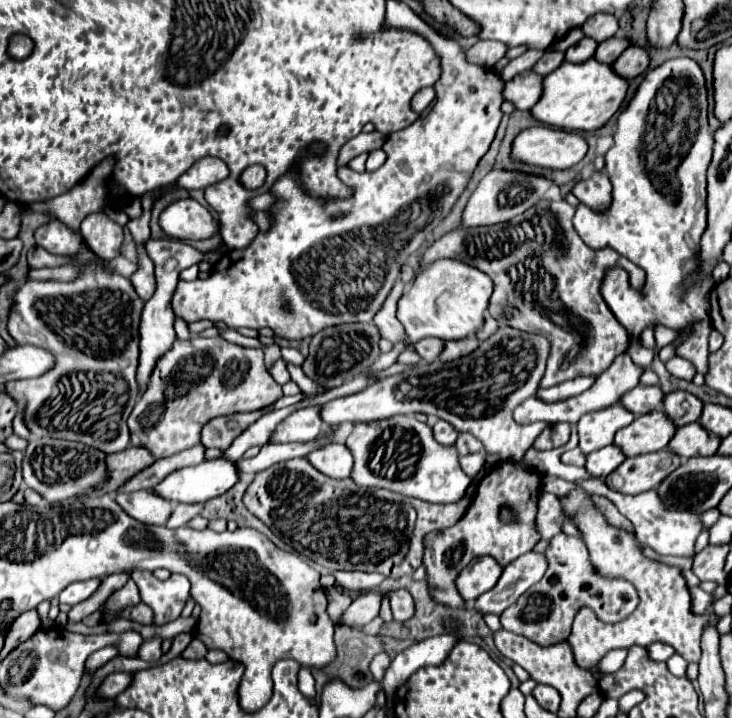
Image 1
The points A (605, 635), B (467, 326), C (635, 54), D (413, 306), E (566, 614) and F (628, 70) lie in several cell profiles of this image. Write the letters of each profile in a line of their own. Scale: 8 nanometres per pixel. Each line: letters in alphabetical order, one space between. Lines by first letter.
A
B D
C F
E

